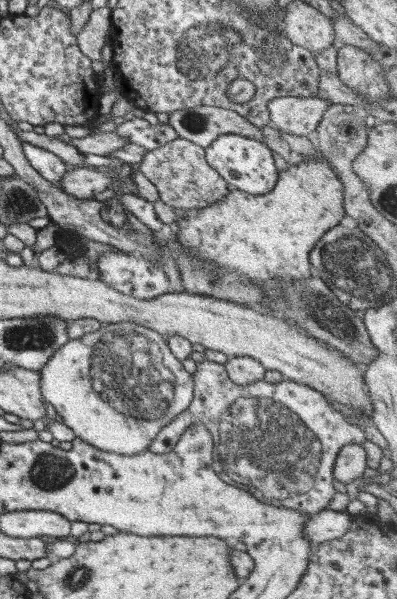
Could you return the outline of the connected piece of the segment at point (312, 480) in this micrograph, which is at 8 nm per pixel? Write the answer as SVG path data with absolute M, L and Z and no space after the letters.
M202 359L195 366L191 374L193 397L190 404L158 431L146 451L170 453L190 425L201 424L214 440L211 468L225 484L249 491L261 504L274 505L276 508L290 508L310 516L323 510L335 493L332 466L338 452L346 445L360 445L365 440L363 429L357 422L334 410L326 396L305 384L290 380L269 383L262 379L237 385L227 377L223 364Z

